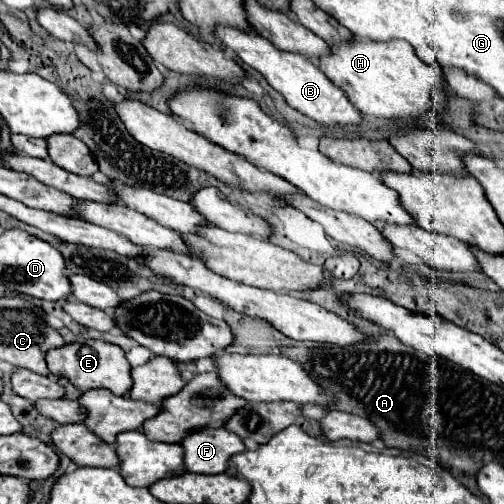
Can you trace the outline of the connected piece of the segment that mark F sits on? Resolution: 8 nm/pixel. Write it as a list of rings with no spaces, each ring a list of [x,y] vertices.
[[[224,427],[198,429],[188,433],[180,441],[184,449],[184,467],[190,473],[222,473],[232,453],[244,451],[240,437],[232,435]]]

